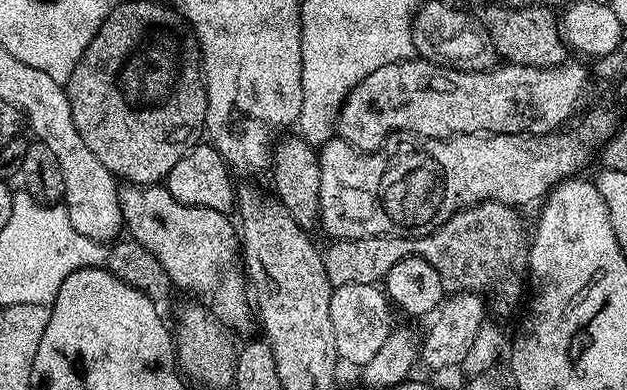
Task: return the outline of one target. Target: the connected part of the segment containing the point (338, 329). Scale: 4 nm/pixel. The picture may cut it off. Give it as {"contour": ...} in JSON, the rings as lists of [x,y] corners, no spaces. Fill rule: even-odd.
{"contour":[[[350,284],[335,288],[331,293],[329,314],[333,317],[333,334],[337,338],[337,350],[340,361],[362,366],[377,354],[389,338],[393,321],[391,321],[392,305],[389,303],[384,289],[374,284]]]}

